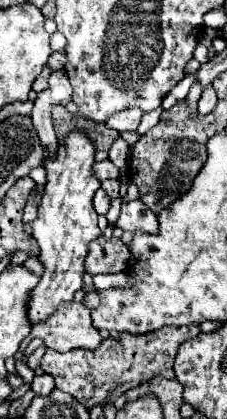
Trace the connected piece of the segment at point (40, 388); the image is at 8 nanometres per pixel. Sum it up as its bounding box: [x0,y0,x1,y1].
[31,374,55,396]

